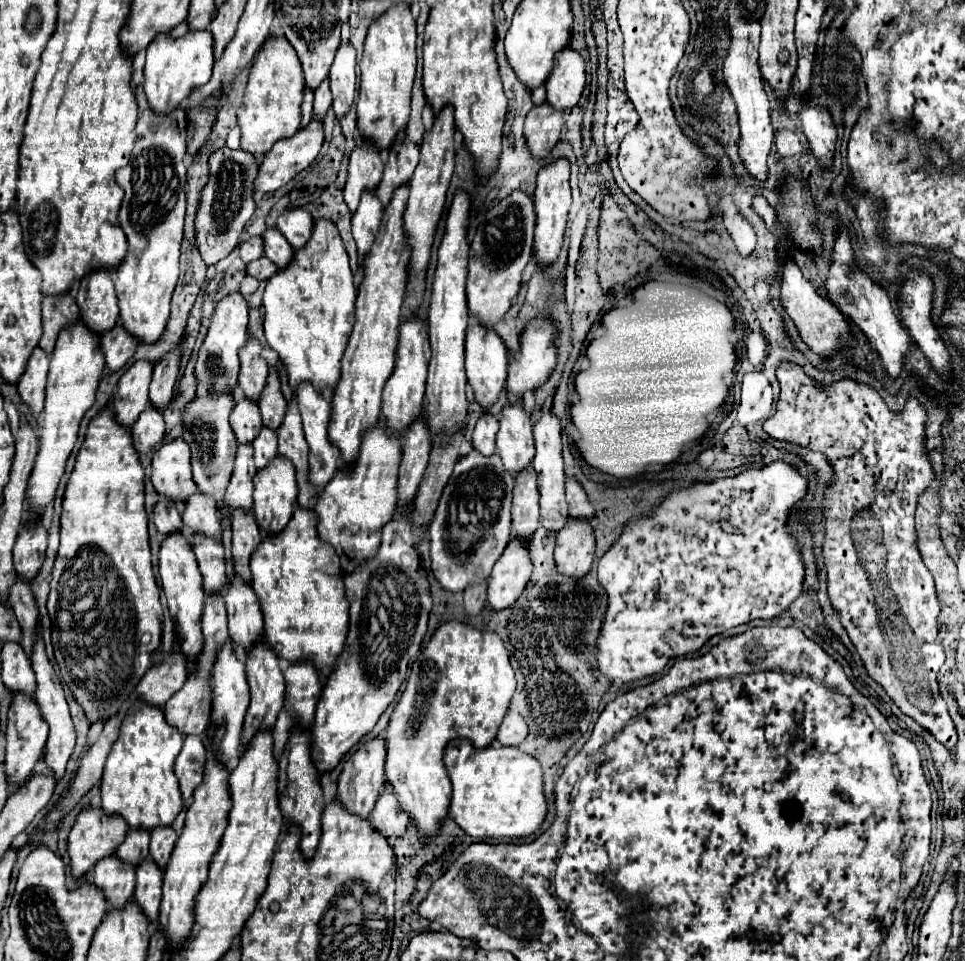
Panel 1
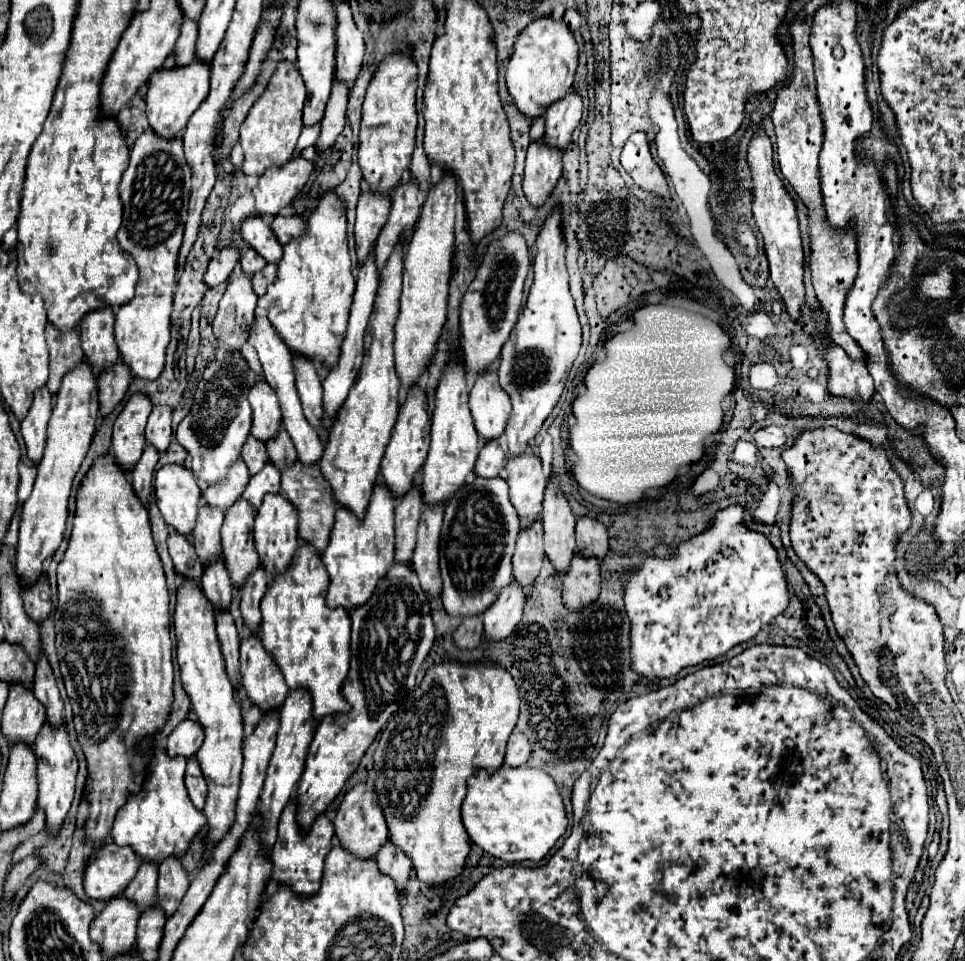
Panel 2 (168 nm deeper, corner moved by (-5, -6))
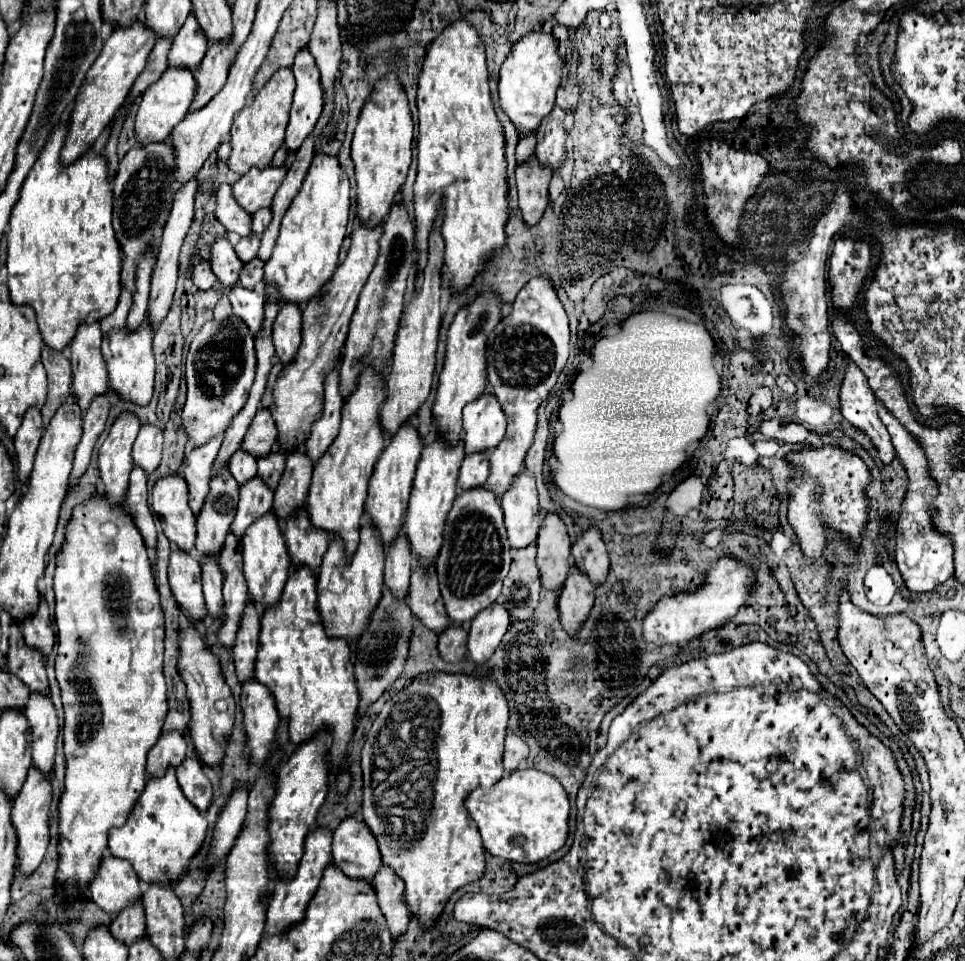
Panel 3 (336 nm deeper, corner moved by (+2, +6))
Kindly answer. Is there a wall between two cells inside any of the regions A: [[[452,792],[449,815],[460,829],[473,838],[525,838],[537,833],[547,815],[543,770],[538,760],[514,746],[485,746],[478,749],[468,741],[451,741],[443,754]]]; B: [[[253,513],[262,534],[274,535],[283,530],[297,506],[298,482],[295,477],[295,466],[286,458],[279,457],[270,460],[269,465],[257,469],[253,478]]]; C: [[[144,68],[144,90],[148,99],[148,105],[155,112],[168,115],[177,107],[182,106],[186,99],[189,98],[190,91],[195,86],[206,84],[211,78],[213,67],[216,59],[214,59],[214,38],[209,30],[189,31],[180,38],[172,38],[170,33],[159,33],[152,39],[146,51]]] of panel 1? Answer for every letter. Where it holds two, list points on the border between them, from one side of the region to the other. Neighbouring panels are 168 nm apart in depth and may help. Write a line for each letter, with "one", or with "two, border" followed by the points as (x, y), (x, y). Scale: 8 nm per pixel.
A: one
B: one
C: one

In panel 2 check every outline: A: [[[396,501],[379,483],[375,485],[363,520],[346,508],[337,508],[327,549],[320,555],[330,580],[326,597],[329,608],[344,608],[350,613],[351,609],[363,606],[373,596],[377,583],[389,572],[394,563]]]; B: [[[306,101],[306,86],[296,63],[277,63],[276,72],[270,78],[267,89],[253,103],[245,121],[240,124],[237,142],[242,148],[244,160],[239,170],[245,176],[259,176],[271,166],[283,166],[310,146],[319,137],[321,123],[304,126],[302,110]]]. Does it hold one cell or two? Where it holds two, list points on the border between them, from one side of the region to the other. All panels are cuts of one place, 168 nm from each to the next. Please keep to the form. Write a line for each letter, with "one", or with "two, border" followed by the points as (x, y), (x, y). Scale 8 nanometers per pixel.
A: one
B: two, border (304, 126), (292, 151), (292, 158)

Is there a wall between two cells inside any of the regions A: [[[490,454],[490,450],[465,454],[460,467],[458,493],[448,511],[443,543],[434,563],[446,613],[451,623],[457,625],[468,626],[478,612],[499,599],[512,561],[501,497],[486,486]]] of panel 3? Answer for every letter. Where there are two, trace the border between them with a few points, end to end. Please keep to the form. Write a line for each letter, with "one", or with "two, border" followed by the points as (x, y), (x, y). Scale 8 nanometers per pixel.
A: two, border (485, 486), (475, 485), (458, 490)

